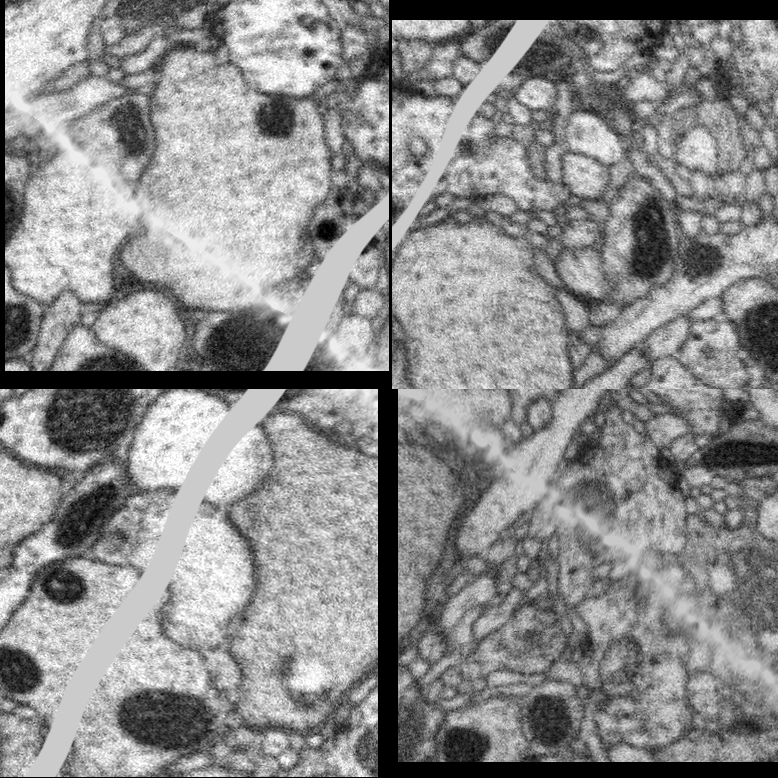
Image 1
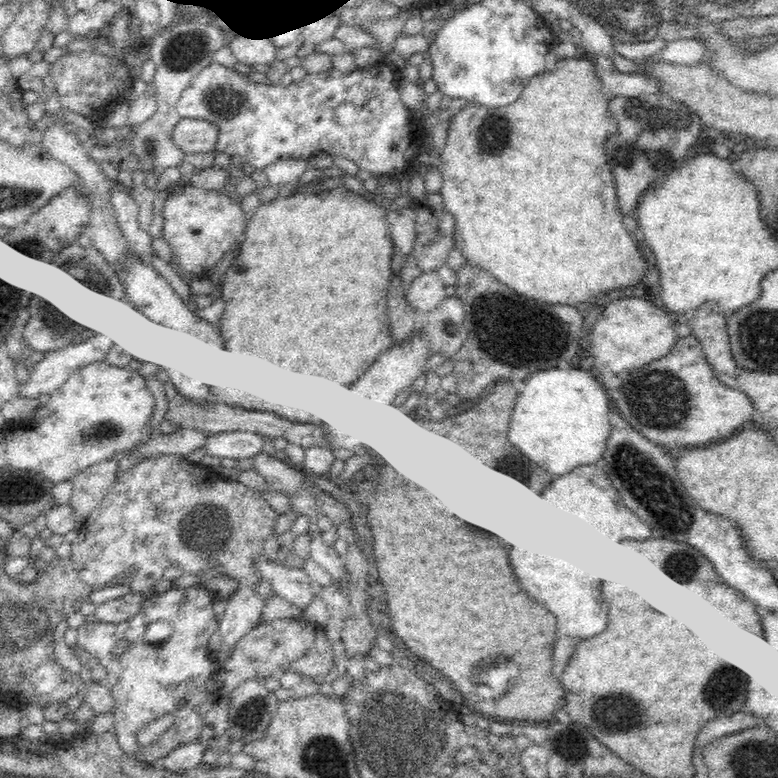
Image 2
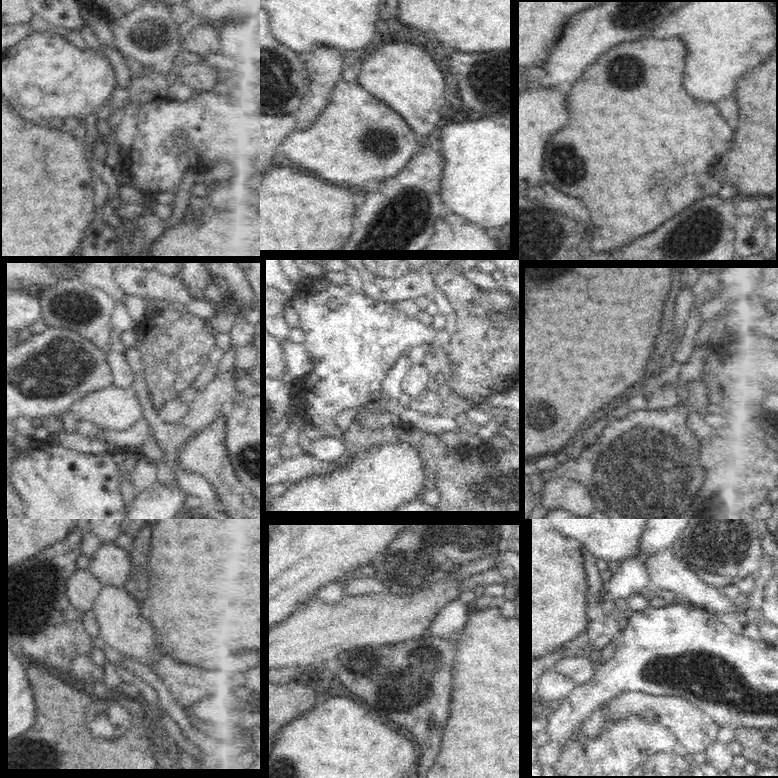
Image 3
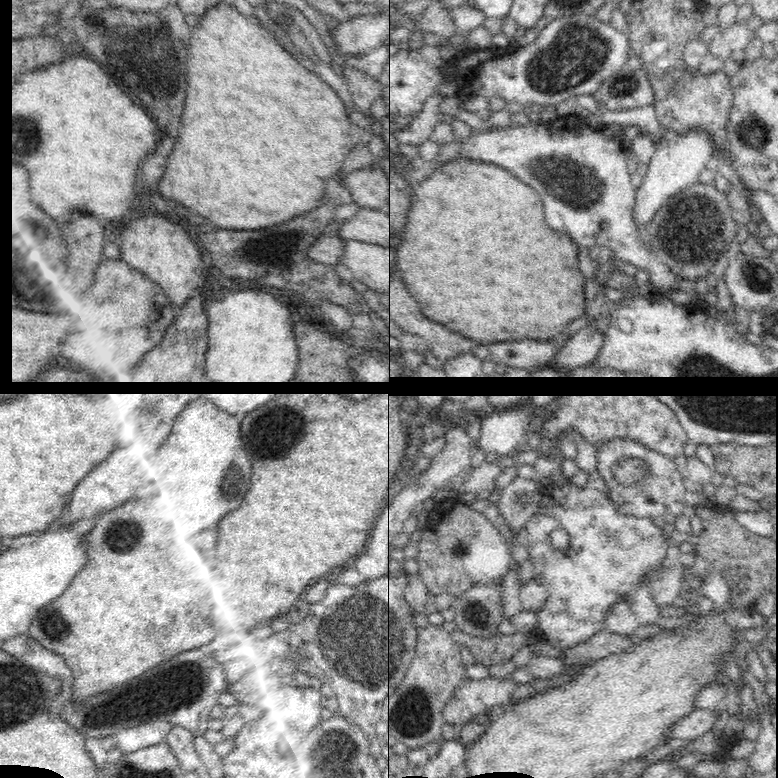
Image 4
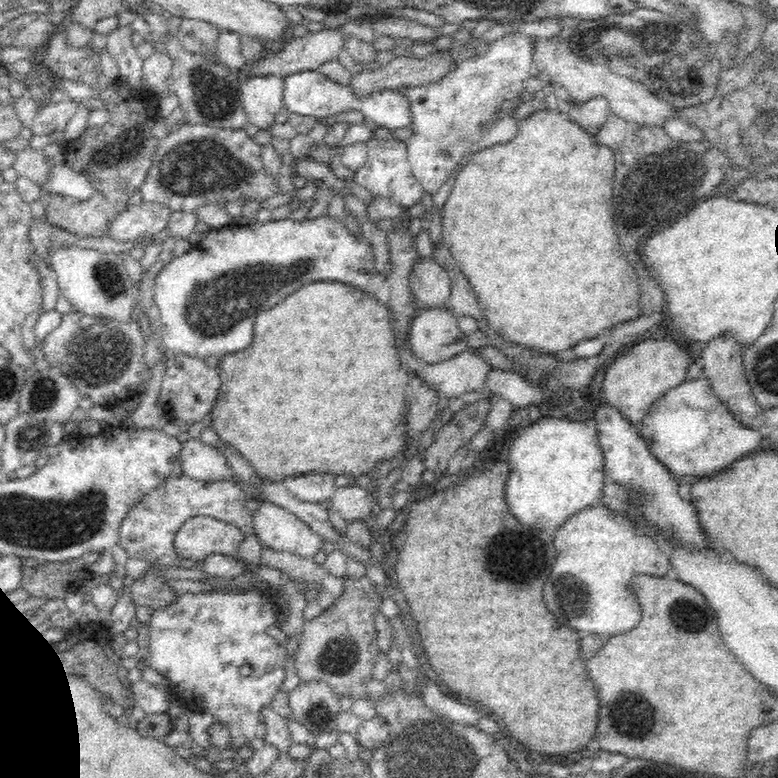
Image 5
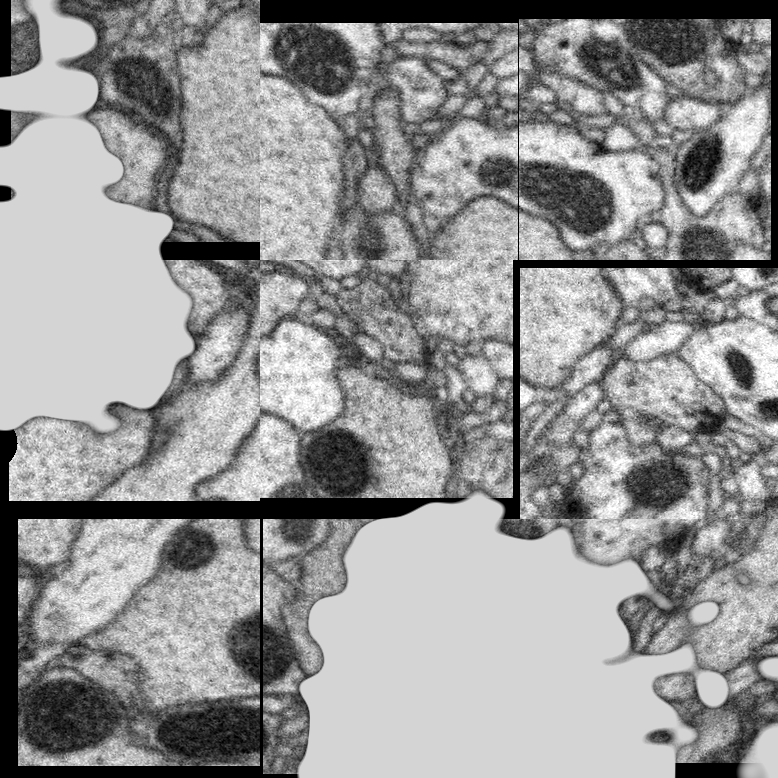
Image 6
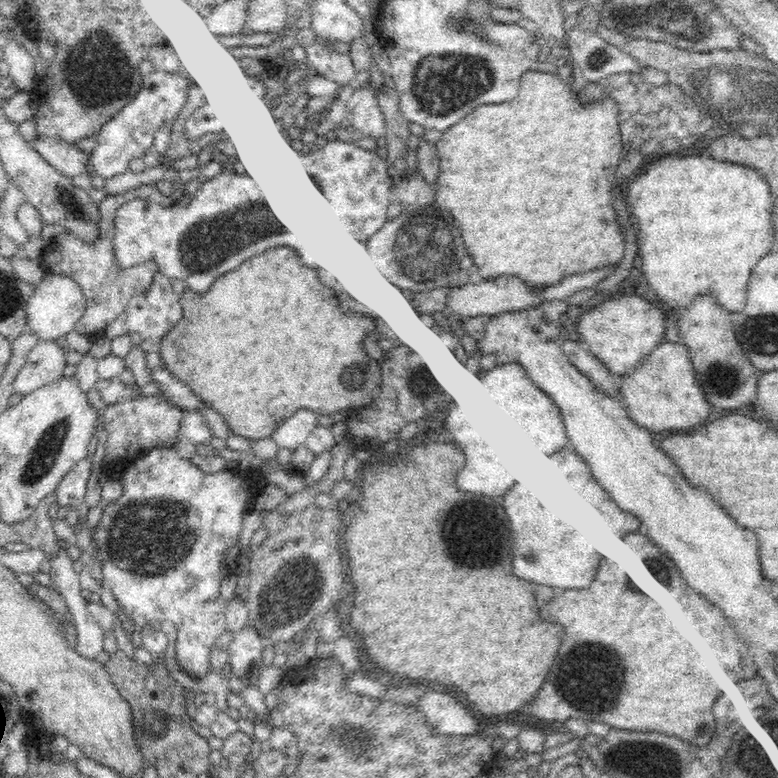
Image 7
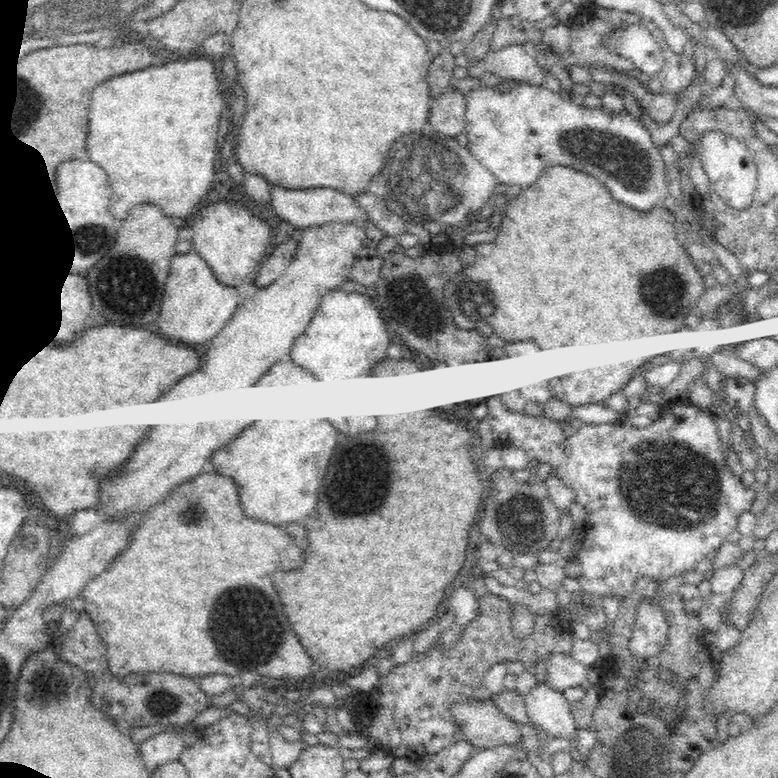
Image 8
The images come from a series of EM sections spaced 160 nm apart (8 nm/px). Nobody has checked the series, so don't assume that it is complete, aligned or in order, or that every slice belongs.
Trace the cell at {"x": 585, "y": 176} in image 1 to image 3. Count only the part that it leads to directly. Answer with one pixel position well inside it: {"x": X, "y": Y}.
{"x": 112, "y": 409}

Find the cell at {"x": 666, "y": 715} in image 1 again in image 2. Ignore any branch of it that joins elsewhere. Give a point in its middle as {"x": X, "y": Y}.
{"x": 171, "y": 676}

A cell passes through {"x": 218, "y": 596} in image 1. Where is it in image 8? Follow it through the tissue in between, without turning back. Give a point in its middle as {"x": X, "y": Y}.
{"x": 278, "y": 464}

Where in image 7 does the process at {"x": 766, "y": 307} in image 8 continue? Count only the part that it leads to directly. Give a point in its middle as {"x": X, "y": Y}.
{"x": 44, "y": 363}

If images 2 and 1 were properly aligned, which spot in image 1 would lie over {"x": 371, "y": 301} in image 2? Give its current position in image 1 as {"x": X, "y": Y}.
{"x": 422, "y": 337}

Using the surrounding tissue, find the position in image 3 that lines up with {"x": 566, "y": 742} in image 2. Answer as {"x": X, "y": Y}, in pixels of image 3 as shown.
{"x": 716, "y": 214}

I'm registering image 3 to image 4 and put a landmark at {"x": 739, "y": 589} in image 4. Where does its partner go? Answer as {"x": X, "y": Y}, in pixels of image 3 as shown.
{"x": 487, "y": 364}

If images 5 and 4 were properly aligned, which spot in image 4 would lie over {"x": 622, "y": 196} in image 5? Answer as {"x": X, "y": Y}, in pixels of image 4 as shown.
{"x": 174, "y": 74}

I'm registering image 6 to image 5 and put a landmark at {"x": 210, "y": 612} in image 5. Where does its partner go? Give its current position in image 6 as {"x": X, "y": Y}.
{"x": 644, "y": 497}

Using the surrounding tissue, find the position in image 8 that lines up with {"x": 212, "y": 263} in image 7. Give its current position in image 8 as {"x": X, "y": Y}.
{"x": 630, "y": 190}

